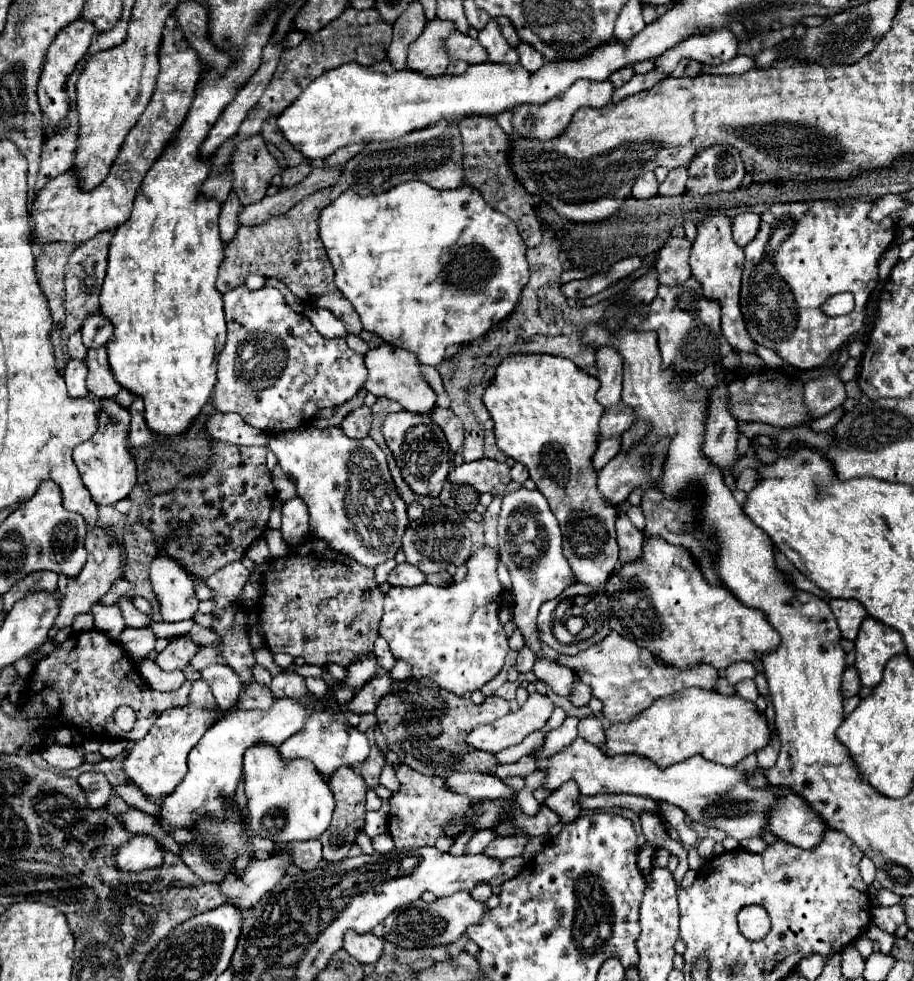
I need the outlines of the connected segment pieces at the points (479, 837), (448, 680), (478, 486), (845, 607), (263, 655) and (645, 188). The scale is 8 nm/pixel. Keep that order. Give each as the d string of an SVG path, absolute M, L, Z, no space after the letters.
M481 830L477 834L473 834L473 838L467 842L465 852L463 854L479 854L485 850L485 846L495 838L495 832L491 830Z
M485 546L467 560L469 572L459 584L447 588L431 584L415 588L395 586L385 594L379 636L389 642L397 660L411 664L415 678L431 678L447 692L469 696L501 672L509 644L497 618L503 602L497 562L497 552Z
M479 460L479 462L465 462L463 466L455 466L449 474L451 484L467 484L479 494L489 492L493 496L505 494L507 484L511 482L509 466L495 460Z
M831 600L829 606L833 610L833 616L837 618L841 636L853 642L857 638L863 618L867 618L867 612L859 602L853 602L853 600Z
M261 648L255 652L255 660L257 664L261 664L263 668L267 668L273 676L277 676L279 672L283 672L283 668L279 668L275 662L273 662L273 654L267 650L267 648Z
M645 172L645 174L633 184L631 196L633 196L633 198L639 198L639 200L649 200L649 198L657 196L657 188L659 188L659 184L657 184L653 172Z

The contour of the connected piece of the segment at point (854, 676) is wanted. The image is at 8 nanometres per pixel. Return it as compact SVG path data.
M853 666L845 668L843 676L841 676L841 696L843 698L851 698L857 696L861 690L861 682L859 682L859 674Z

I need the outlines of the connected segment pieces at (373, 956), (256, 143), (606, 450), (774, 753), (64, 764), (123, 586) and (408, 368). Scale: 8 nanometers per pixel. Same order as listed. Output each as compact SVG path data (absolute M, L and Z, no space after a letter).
M353 930L347 932L345 946L343 946L353 958L357 958L361 964L375 964L385 950L385 940L377 938L373 934L355 934Z
M261 134L239 140L231 154L233 186L231 190L239 196L243 206L259 202L267 194L267 186L273 176L281 174L281 166L269 154Z
M613 436L613 438L605 438L603 442L599 442L599 450L593 456L593 466L597 470L601 470L621 448L621 436Z
M773 736L773 738L769 740L769 744L757 752L759 768L763 768L763 770L771 768L771 766L777 762L777 756L779 756L779 748L781 748L781 742L779 742L779 738L777 738L777 736Z
M59 742L47 744L47 750L39 750L39 754L49 766L59 770L77 768L81 766L81 760L83 760L83 754L75 746L63 746Z
M119 578L111 590L101 598L101 604L109 604L109 602L117 602L117 598L121 598L121 594L129 594L133 590L133 584L127 582L125 578Z
M379 346L375 350L369 350L365 354L365 366L369 370L365 390L375 396L385 396L395 402L399 402L405 410L415 414L431 414L437 406L437 396L431 390L431 386L425 382L419 370L419 362L413 354L407 354L407 350L399 350L395 346Z

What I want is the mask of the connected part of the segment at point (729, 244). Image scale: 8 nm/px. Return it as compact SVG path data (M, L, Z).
M715 214L711 218L705 218L699 224L697 240L691 248L691 270L693 278L701 284L703 296L711 298L721 304L721 328L727 342L737 352L749 352L755 354L755 342L751 340L745 320L739 308L739 292L741 292L741 272L743 272L743 248L733 242L731 236L731 220L725 214Z

